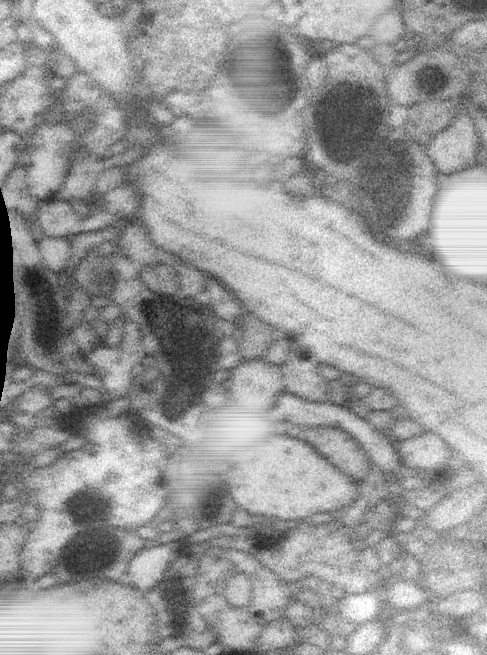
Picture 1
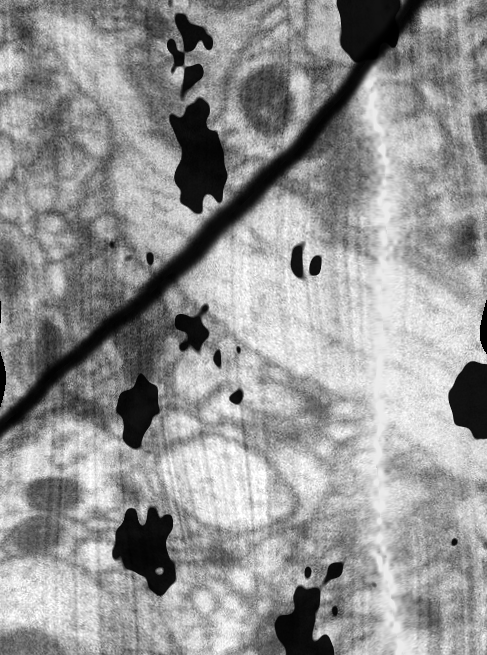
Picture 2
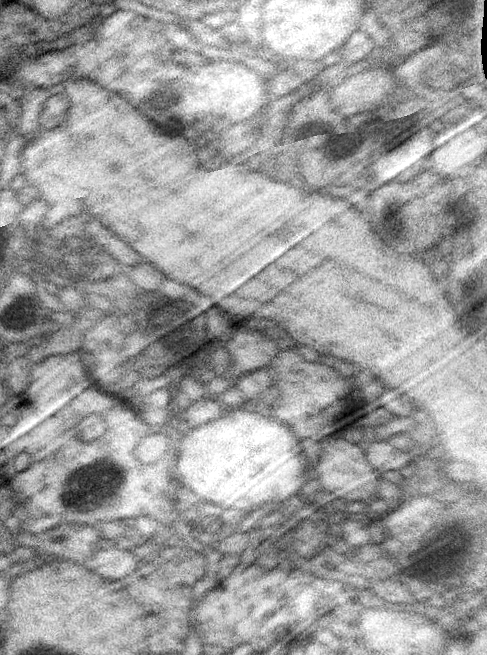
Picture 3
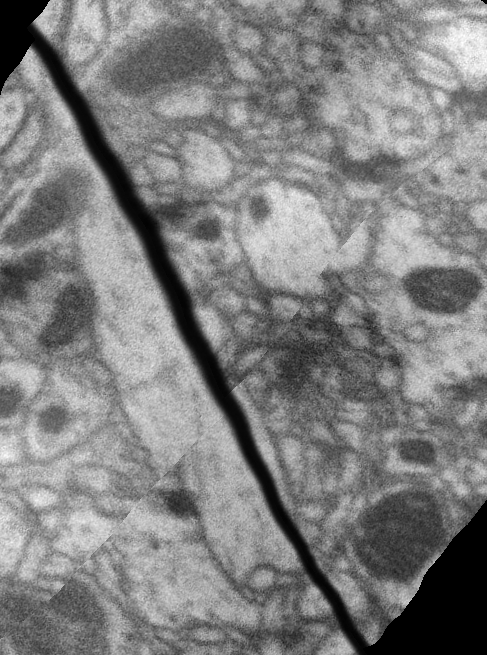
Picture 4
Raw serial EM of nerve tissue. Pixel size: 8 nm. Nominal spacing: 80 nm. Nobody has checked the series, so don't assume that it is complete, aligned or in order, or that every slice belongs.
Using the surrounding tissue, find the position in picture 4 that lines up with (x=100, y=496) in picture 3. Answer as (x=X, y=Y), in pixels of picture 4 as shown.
(x=450, y=275)

